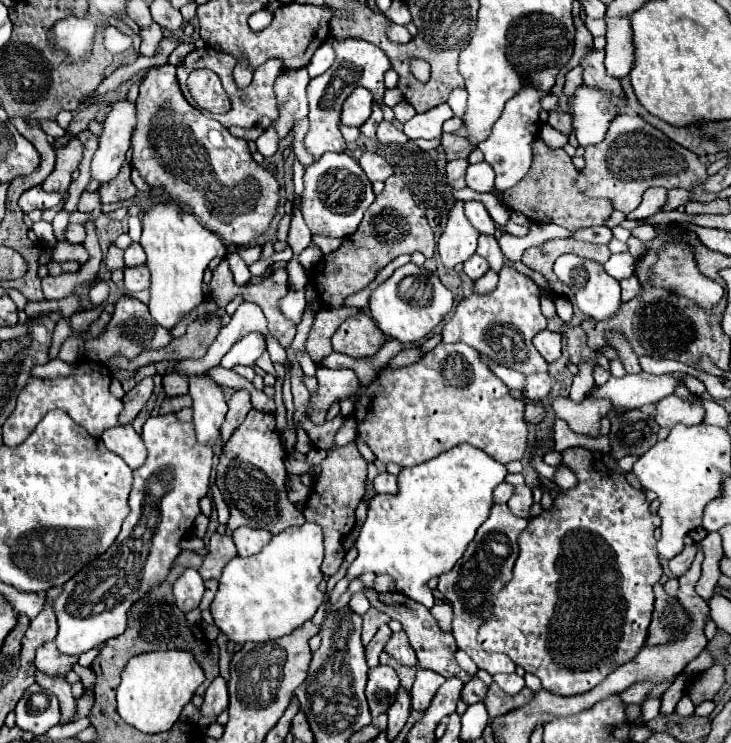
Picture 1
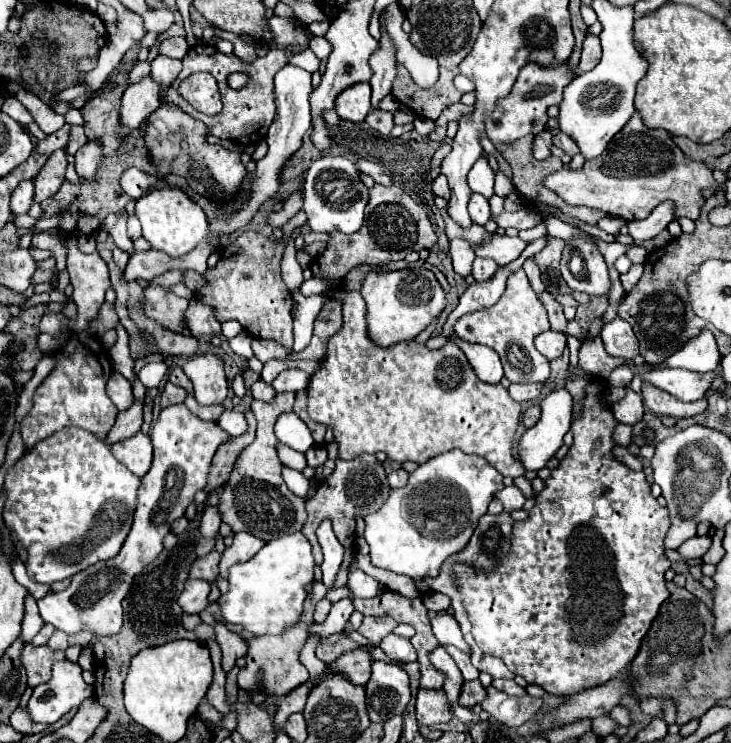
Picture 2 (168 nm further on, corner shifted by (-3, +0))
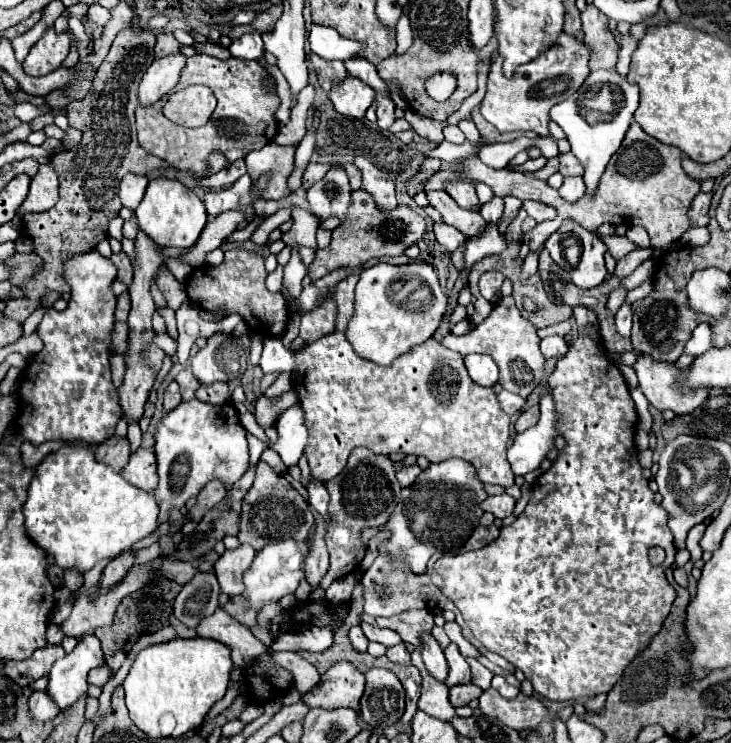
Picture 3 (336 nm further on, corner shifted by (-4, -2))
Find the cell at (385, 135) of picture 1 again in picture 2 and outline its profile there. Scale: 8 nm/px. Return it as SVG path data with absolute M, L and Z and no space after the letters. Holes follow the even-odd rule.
M379 110L379 112L369 112L367 118L365 118L365 122L367 122L373 130L377 130L377 132L381 132L381 134L389 134L391 128L393 128L393 114L391 114L391 112L383 112L383 110Z

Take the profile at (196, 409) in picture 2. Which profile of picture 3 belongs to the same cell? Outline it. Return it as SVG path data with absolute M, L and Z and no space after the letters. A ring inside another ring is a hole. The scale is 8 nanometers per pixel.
M216 382L212 386L200 386L196 390L196 398L200 398L200 402L208 402L208 404L224 404L230 400L230 390L226 382Z

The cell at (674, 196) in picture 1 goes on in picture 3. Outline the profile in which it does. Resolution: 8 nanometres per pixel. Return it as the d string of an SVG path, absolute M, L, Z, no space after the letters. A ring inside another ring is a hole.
M636 248L636 250L632 250L632 252L628 252L622 260L618 260L618 264L616 264L616 276L628 276L636 266L640 266L644 260L648 260L648 258L652 258L652 254L654 254L654 248Z

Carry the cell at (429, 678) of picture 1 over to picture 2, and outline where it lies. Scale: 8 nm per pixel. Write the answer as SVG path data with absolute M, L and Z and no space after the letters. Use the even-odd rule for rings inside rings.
M419 690L417 702L415 702L415 712L417 712L417 722L423 726L447 724L453 718L451 704L449 704L445 692Z

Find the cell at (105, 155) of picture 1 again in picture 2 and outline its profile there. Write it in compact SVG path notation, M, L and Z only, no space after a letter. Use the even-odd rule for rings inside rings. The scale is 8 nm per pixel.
M145 76L137 82L133 82L121 100L121 126L123 136L127 136L129 130L139 128L139 124L159 108L159 94L161 86L151 76Z

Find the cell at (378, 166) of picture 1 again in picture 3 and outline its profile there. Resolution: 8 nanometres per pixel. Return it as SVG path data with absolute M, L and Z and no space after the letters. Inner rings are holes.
M356 158L354 164L360 168L362 172L362 190L368 190L374 200L380 204L380 206L396 206L396 196L394 196L394 182L382 172L378 170L374 164L370 164L368 160L364 158Z

